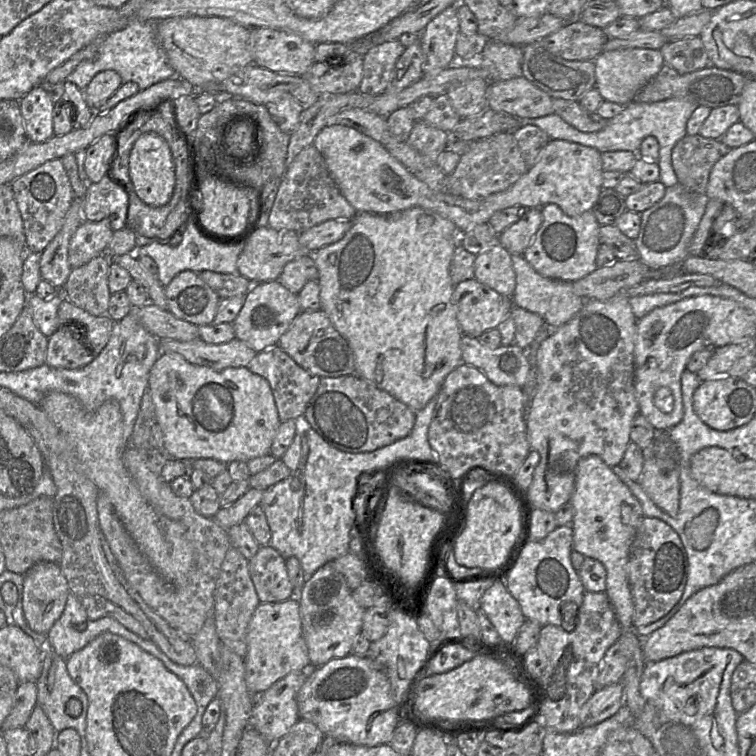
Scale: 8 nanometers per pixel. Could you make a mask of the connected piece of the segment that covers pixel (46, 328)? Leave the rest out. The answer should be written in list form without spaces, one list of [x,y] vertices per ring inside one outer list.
[[[58,291],[52,298],[42,299],[36,294],[28,296],[27,306],[38,329],[50,337],[59,327],[59,305],[64,299],[62,291]]]

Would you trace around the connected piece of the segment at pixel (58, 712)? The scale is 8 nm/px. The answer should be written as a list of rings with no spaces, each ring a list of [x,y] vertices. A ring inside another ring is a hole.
[[[48,639],[40,644],[40,660],[42,663],[42,672],[36,681],[37,705],[41,707],[50,720],[54,732],[59,733],[66,728],[73,728],[78,732],[80,740],[83,740],[86,734],[88,710],[88,698],[86,693],[70,677],[68,671],[66,670],[66,660],[59,657],[53,651]],[[72,697],[79,699],[82,704],[81,714],[75,718],[68,716],[65,712],[65,704]]]

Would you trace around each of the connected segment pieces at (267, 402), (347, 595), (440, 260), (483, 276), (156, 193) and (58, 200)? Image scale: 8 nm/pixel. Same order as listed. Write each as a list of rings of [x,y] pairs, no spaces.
[[[161,353],[150,371],[148,390],[163,433],[164,446],[172,458],[214,459],[228,465],[233,461],[248,462],[270,454],[273,439],[282,421],[268,380],[251,372],[248,367],[215,370],[191,364],[178,353]]]
[[[334,561],[320,567],[294,596],[300,603],[300,616],[304,639],[312,667],[319,667],[334,658],[351,653],[357,635],[362,631],[366,609],[354,599],[345,577],[334,568]]]
[[[413,207],[398,214],[378,215],[358,213],[351,220],[351,227],[336,243],[325,246],[314,253],[319,271],[321,309],[328,315],[334,327],[348,341],[355,360],[355,373],[376,387],[388,392],[415,412],[423,409],[439,393],[447,375],[462,363],[461,338],[463,332],[457,321],[454,305],[454,284],[450,277],[450,264],[459,244],[461,233],[456,225],[432,210]]]
[[[499,243],[478,254],[474,262],[474,279],[506,297],[512,297],[516,274],[511,254]]]
[[[144,133],[134,143],[129,155],[129,173],[139,198],[147,205],[167,204],[175,187],[175,166],[166,140],[155,133]]]
[[[52,159],[10,183],[23,222],[26,252],[41,253],[63,225],[75,198],[61,159]]]

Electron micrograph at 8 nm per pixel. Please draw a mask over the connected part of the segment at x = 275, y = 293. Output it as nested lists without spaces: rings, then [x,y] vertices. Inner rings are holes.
[[[279,280],[253,283],[245,295],[245,303],[234,320],[236,338],[248,344],[257,353],[278,345],[280,337],[288,330],[301,312],[298,295],[289,291]]]

